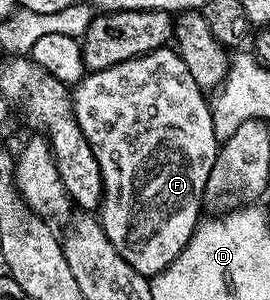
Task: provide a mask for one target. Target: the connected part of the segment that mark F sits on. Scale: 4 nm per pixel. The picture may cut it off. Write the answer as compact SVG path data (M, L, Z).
M175 48L154 50L148 54L142 54L136 58L125 60L121 64L113 64L113 68L90 71L86 77L74 83L73 86L76 119L83 129L85 138L87 138L95 158L97 158L99 168L102 170L104 192L101 205L101 225L106 232L107 238L117 248L118 254L135 271L146 278L159 274L183 251L201 218L201 215L199 215L201 212L201 202L205 200L208 178L211 175L211 169L215 163L216 156L219 154L221 145L221 139L215 134L215 129L213 128L211 107L208 99L205 100L203 97L205 97L203 87L197 84L197 80L193 80L185 60L179 55L178 49Z

